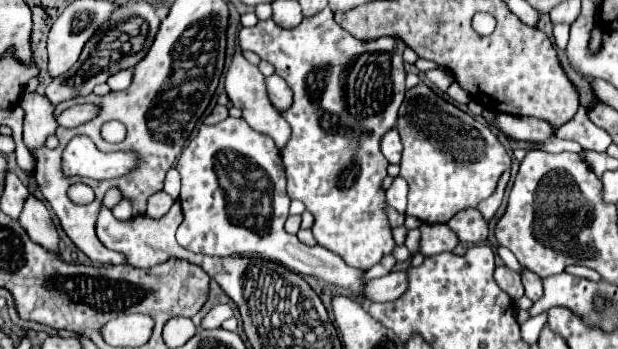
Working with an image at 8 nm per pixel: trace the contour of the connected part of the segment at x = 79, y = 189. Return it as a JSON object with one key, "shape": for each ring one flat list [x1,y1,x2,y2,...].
{"shape":[[77,183,77,185,73,185,73,189,75,189,75,193,71,195,71,199,73,199,73,201,77,201,79,205,83,205,83,203,87,203,87,201,93,201,93,199,95,199,95,193,93,193,93,189,91,189,89,185]]}

